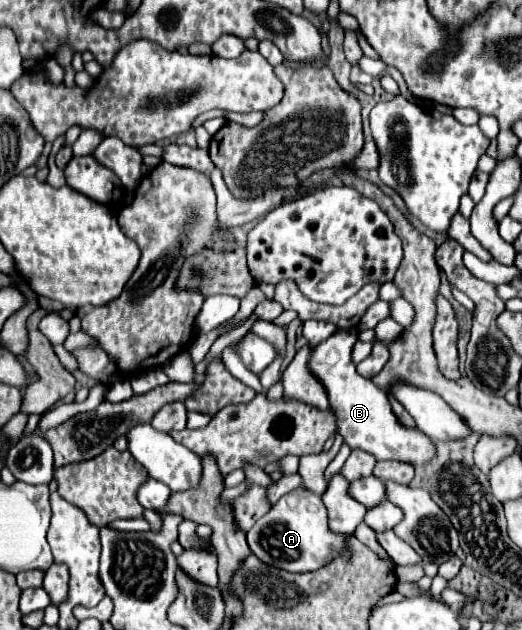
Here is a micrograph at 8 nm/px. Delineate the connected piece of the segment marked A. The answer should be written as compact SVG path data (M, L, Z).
M297 487L291 493L283 495L269 513L265 513L247 533L249 549L267 565L291 571L305 573L315 571L333 559L341 557L347 547L349 535L335 533L327 525L327 509L321 495L309 491L307 487Z

